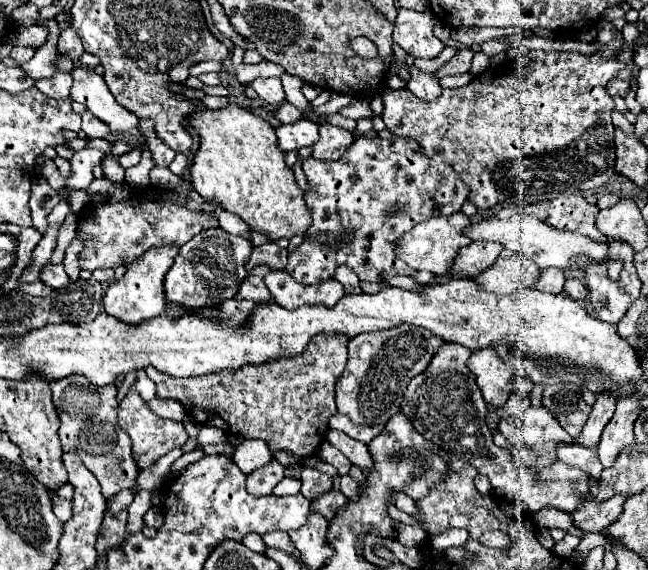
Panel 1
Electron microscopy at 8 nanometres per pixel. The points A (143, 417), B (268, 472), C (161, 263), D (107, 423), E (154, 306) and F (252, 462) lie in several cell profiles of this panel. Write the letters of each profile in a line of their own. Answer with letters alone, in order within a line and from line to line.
A
B
C E
D
F

